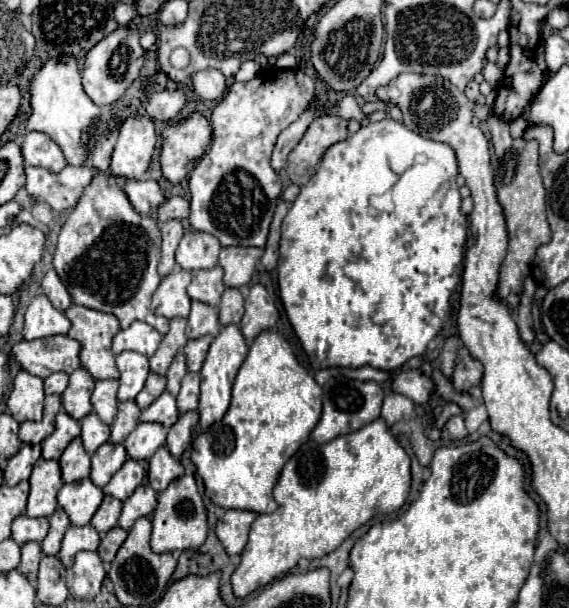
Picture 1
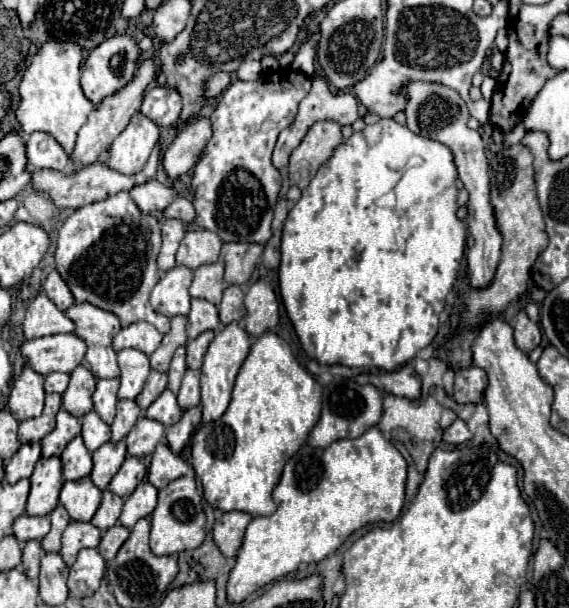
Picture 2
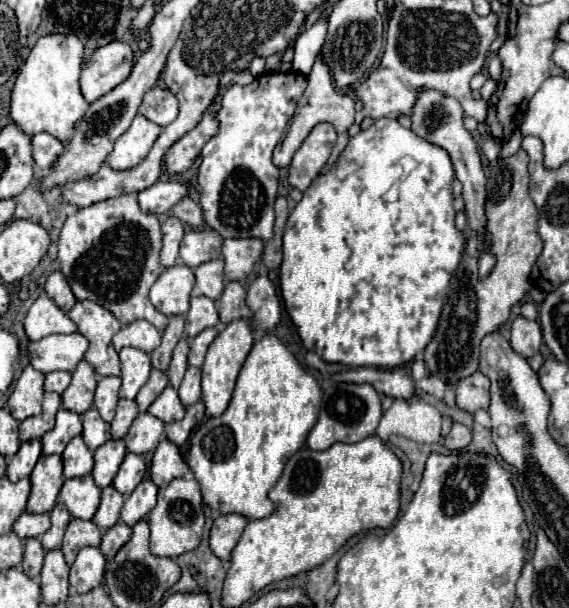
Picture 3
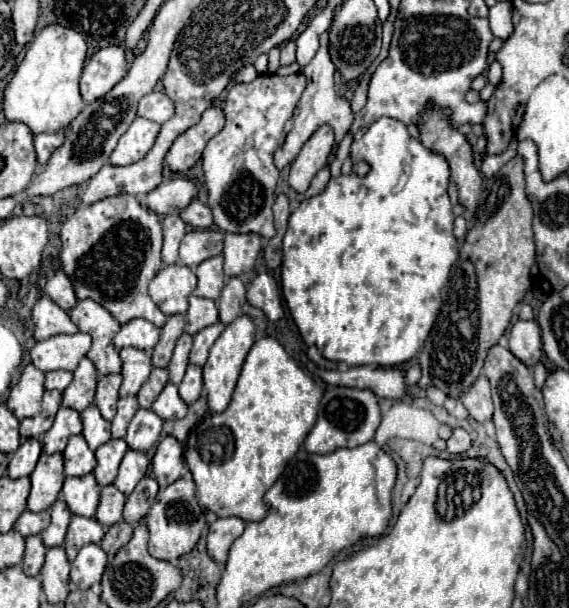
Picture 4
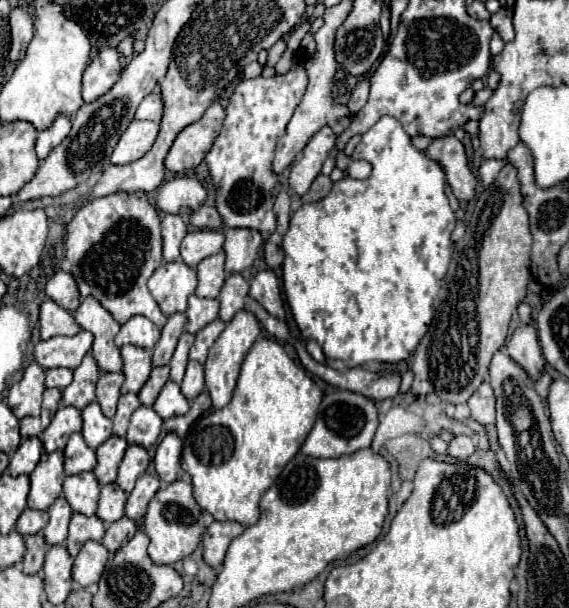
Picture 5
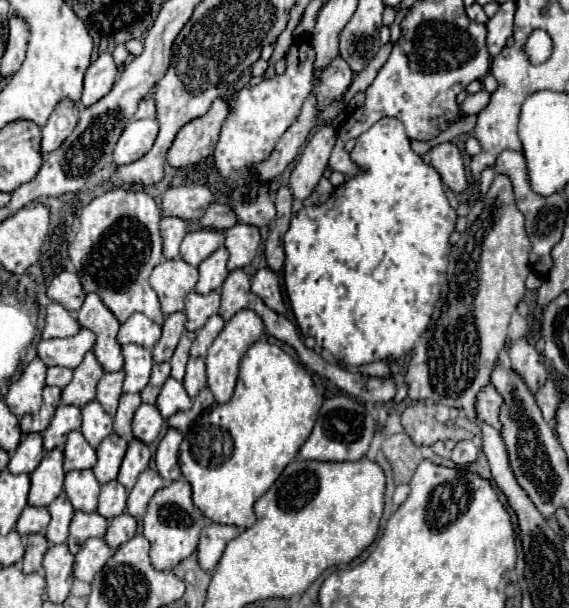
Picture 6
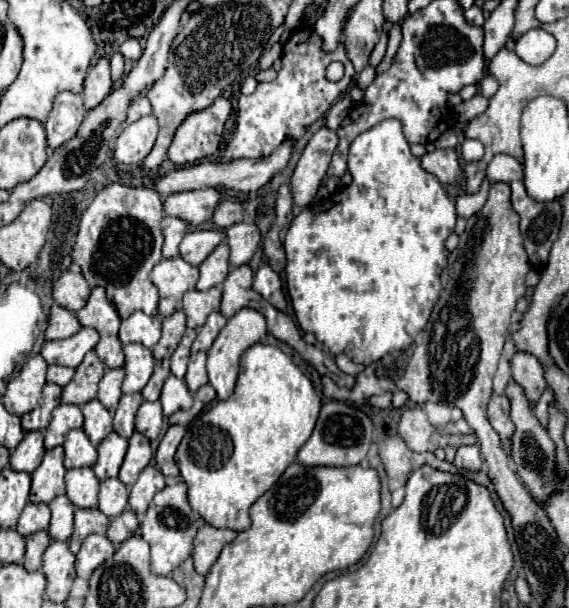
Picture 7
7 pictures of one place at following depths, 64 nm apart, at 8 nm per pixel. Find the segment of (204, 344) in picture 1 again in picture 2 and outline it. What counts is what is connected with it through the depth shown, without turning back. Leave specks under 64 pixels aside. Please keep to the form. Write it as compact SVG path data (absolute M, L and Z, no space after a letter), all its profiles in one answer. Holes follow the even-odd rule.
M204 332L200 334L198 338L194 340L188 340L186 342L186 352L188 352L188 368L202 368L202 360L204 360L204 354L208 350L208 344L210 340L214 338L214 332Z

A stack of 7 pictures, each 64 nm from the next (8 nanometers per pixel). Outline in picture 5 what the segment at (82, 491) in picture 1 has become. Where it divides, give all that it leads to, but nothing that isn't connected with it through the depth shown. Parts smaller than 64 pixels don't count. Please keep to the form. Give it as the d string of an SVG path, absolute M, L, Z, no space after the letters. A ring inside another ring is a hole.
M92 472L66 476L64 496L74 512L80 512L84 516L94 516L100 496L100 484Z

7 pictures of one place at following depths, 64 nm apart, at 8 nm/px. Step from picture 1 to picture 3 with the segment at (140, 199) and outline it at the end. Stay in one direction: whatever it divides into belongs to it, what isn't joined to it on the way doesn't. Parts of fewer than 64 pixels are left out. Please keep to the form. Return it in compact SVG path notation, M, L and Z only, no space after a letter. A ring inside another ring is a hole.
M156 182L146 190L138 192L138 204L144 212L166 214L186 194L188 190L180 182Z

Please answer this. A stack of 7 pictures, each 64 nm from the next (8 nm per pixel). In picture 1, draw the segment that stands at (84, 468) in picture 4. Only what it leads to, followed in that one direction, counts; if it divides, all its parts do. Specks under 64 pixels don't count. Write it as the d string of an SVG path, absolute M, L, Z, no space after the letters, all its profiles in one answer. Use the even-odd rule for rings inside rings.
M80 438L72 440L64 450L60 458L60 470L64 482L76 482L90 476L90 456L86 454Z

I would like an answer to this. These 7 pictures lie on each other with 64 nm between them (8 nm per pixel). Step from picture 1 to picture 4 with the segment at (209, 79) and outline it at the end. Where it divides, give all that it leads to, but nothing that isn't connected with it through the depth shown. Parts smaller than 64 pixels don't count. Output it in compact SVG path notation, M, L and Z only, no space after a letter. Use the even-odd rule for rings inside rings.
M248 64L244 66L241 70L232 75L231 79L236 83L250 83L258 77L258 72L256 71L253 64Z

